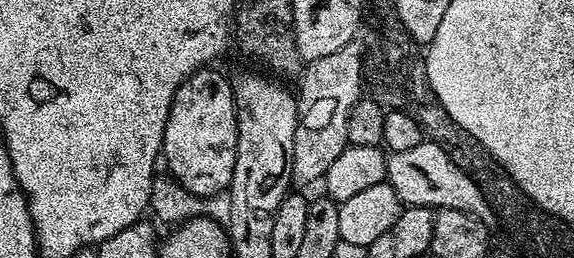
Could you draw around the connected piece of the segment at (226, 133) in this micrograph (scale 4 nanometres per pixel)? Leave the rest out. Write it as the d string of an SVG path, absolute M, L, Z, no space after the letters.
M213 66L199 68L179 86L161 143L168 175L196 198L226 191L235 170L237 108L233 104L233 86L230 77L215 69Z

